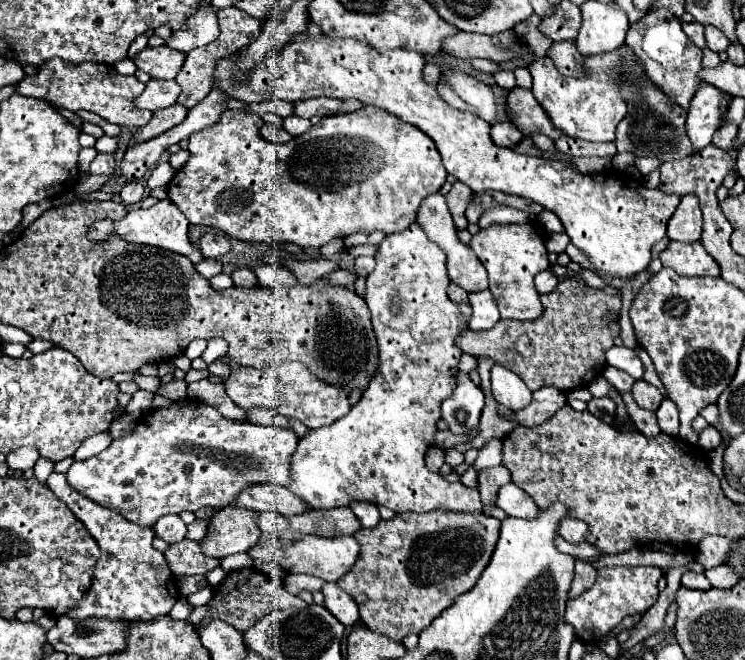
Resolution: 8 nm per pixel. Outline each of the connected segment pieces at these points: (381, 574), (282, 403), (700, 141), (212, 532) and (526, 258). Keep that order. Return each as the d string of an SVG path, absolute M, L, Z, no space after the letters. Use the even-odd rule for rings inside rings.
M433 510L427 514L397 514L391 520L381 520L375 528L361 528L355 538L361 542L361 554L349 574L337 584L355 598L361 620L369 630L387 634L393 640L403 640L409 632L419 634L427 628L453 600L469 592L483 568L489 564L499 538L501 522L483 512L445 512Z
M281 362L281 364L271 364L269 368L231 370L231 376L225 382L225 388L231 400L239 404L241 408L267 406L267 408L273 408L277 414L299 418L307 428L329 426L341 416L345 416L351 408L347 402L349 394L345 390L323 384L313 374L309 374L309 370L299 362Z
M703 84L697 90L697 96L691 102L689 114L687 114L687 136L693 144L693 152L699 152L701 148L711 144L713 132L721 126L721 90L713 88L709 84Z
M229 506L217 510L211 518L199 548L205 556L225 558L237 552L245 552L261 536L261 530L255 522L255 512L239 506Z
M491 224L479 230L467 244L481 264L485 266L489 279L489 290L499 308L501 319L533 320L541 316L541 300L535 292L533 278L537 272L549 268L547 248L543 240L543 230L537 224ZM525 280L525 298L523 298Z

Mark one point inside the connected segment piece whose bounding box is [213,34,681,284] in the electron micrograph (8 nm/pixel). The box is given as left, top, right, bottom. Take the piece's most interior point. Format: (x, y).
(615, 223)

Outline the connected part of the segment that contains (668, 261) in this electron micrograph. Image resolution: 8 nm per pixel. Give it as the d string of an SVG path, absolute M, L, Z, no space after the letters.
M671 242L661 252L661 262L681 276L719 276L719 264L701 242Z

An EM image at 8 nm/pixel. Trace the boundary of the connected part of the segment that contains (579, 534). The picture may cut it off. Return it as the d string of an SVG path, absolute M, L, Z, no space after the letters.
M565 518L559 524L559 534L569 542L569 544L583 544L589 538L589 526L581 520L575 518Z

